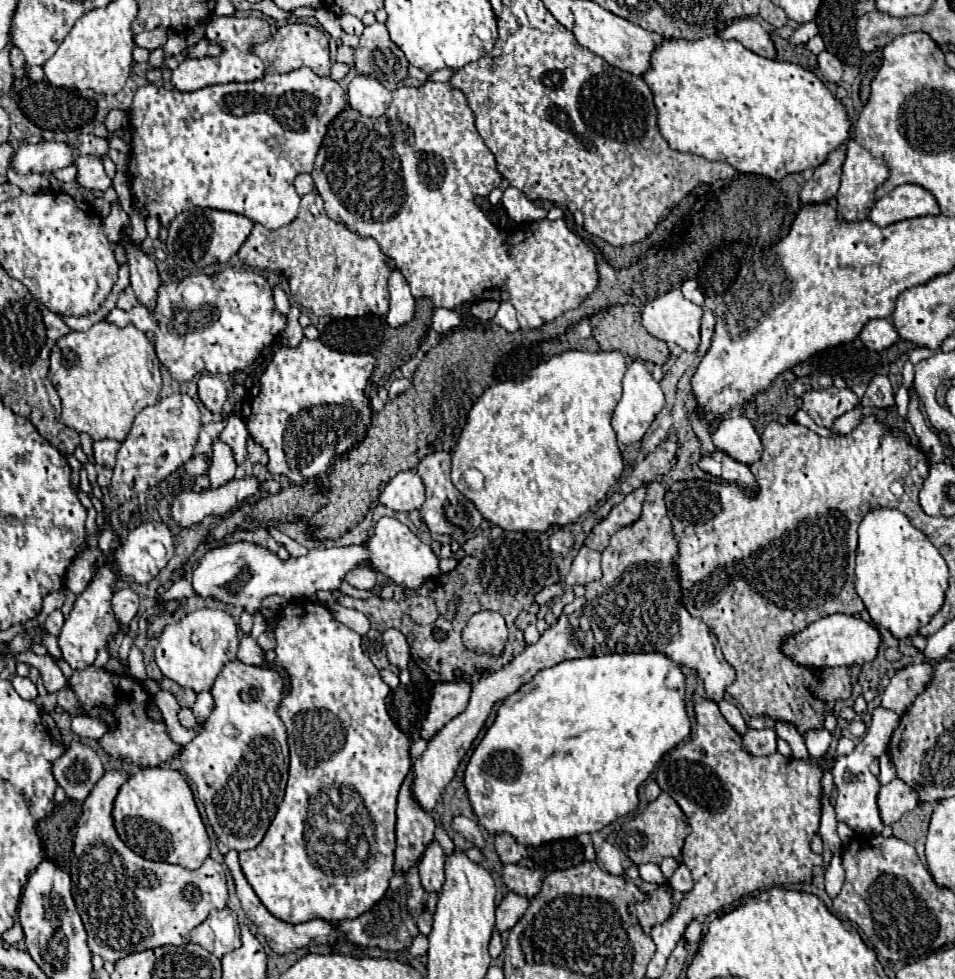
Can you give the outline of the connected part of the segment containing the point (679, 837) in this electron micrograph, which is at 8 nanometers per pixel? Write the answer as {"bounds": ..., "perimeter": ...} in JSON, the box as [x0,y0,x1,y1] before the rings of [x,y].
{"bounds":[615,792,691,866],"perimeter":[[[661,792],[659,798],[649,802],[643,814],[637,814],[623,824],[623,828],[615,836],[615,846],[623,850],[637,866],[647,864],[647,862],[661,864],[661,860],[667,856],[673,856],[677,860],[681,858],[681,848],[689,832],[691,828],[689,828],[689,822],[683,810],[677,806],[677,802],[667,792]]]}

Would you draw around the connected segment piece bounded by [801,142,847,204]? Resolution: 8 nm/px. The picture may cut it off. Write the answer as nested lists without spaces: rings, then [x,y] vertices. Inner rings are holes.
[[[843,142],[837,150],[833,150],[827,160],[813,170],[813,178],[809,178],[801,190],[801,202],[817,204],[833,198],[841,184],[841,168],[847,156],[847,142]]]

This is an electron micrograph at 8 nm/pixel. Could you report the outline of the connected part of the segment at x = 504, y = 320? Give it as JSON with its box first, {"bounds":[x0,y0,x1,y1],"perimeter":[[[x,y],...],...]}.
{"bounds":[493,302,519,332],"perimeter":[[[499,302],[499,310],[497,310],[493,322],[499,324],[501,328],[509,330],[509,332],[519,330],[519,324],[517,324],[517,318],[515,318],[515,308],[513,308],[511,302]]]}

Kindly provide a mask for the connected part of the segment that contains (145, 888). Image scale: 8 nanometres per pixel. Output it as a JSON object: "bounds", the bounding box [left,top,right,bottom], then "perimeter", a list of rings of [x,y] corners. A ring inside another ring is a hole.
{"bounds":[69,770,229,962],"perimeter":[[[127,770],[105,772],[83,802],[73,846],[75,858],[69,868],[73,898],[87,930],[87,944],[91,952],[109,962],[149,948],[187,944],[189,932],[211,910],[223,910],[229,898],[225,870],[213,858],[207,858],[197,870],[187,870],[167,862],[145,860],[127,848],[113,826],[113,802],[127,778]]]}

